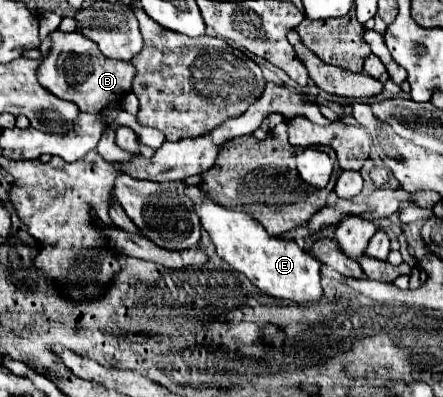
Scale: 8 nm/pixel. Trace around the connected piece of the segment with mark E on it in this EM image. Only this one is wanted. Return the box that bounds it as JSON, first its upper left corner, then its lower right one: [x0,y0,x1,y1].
[186,185,322,303]

